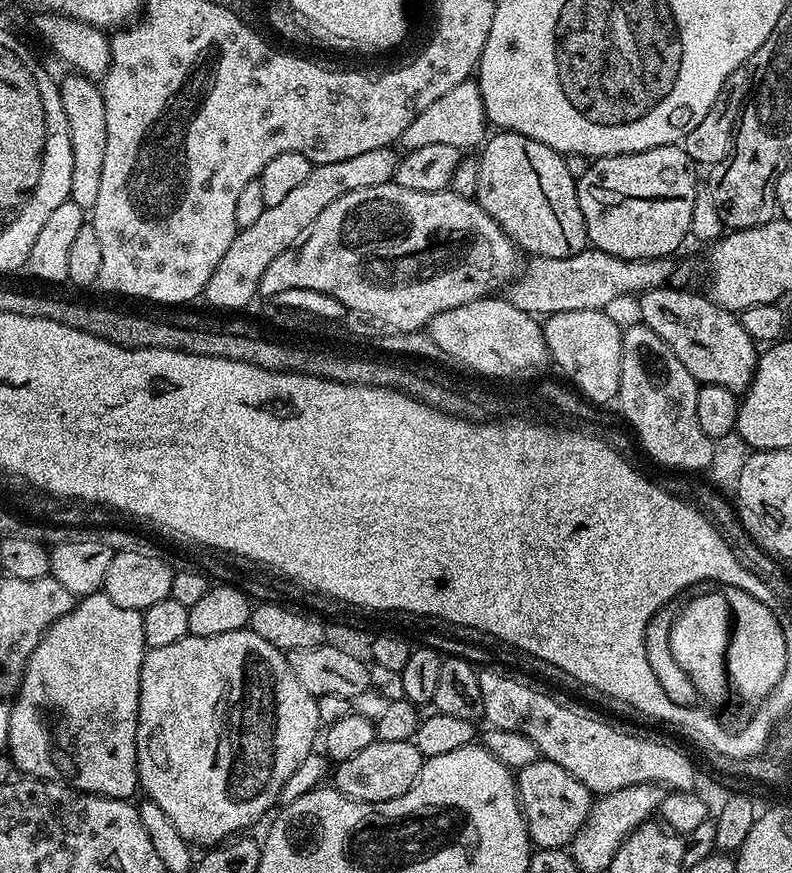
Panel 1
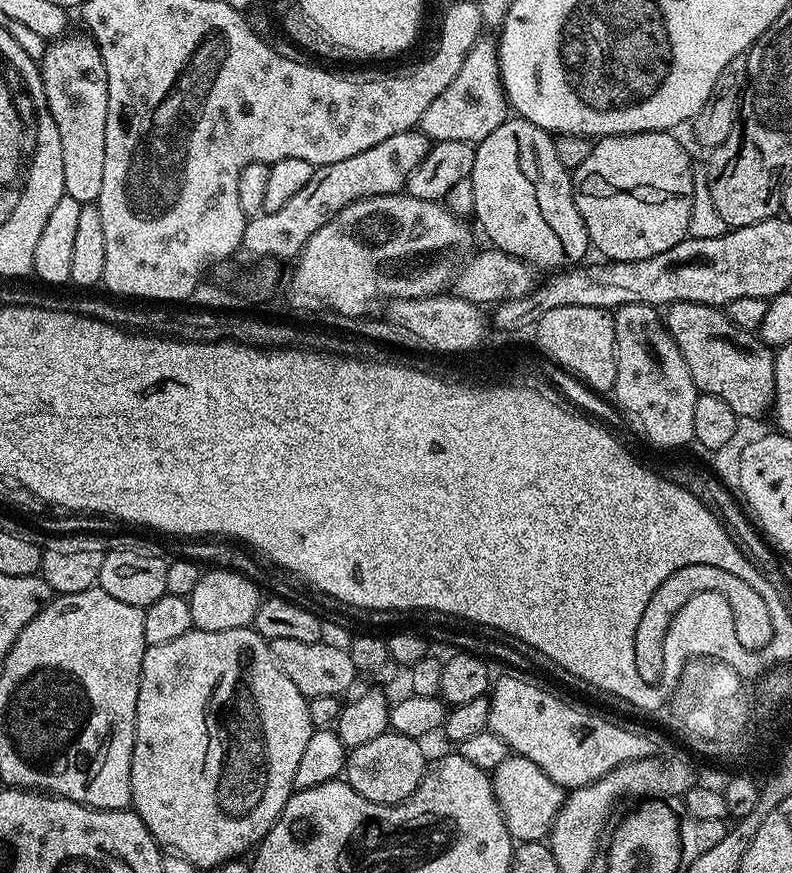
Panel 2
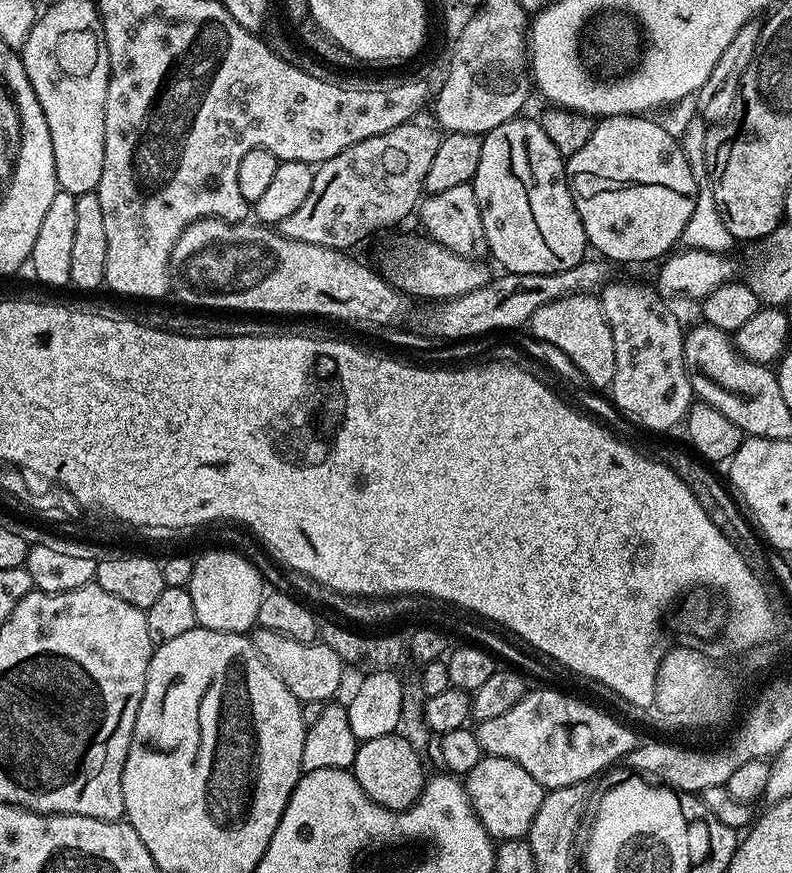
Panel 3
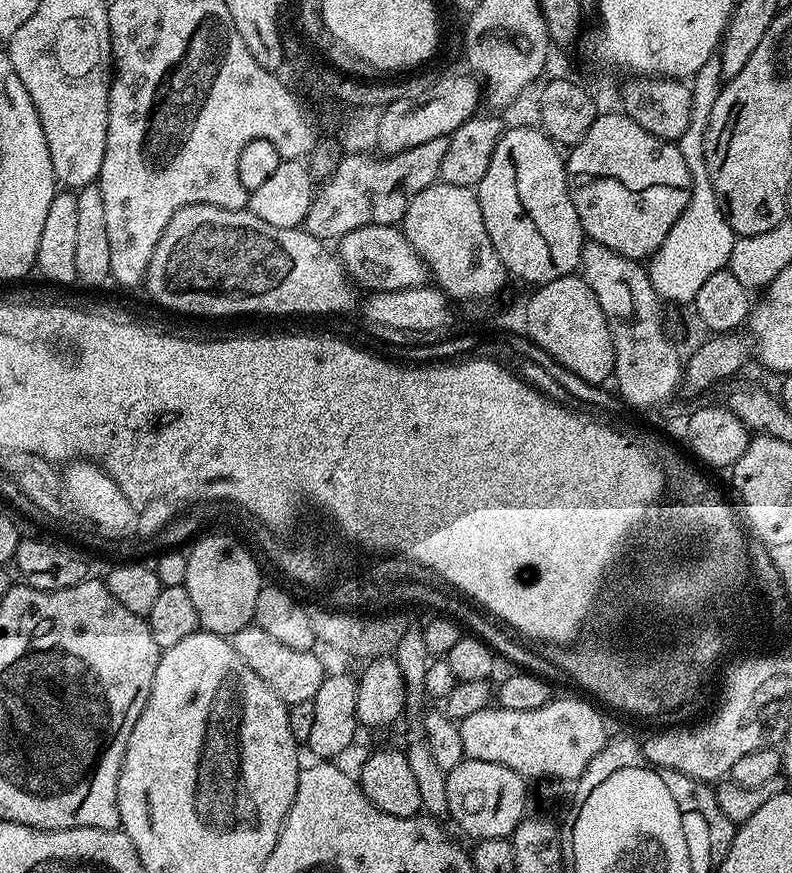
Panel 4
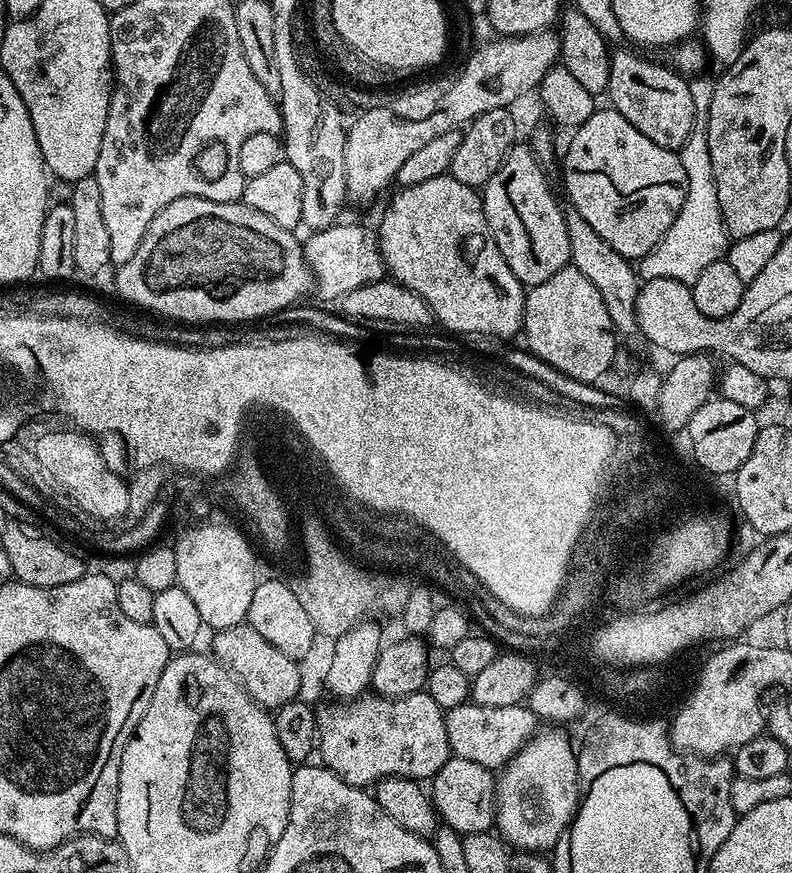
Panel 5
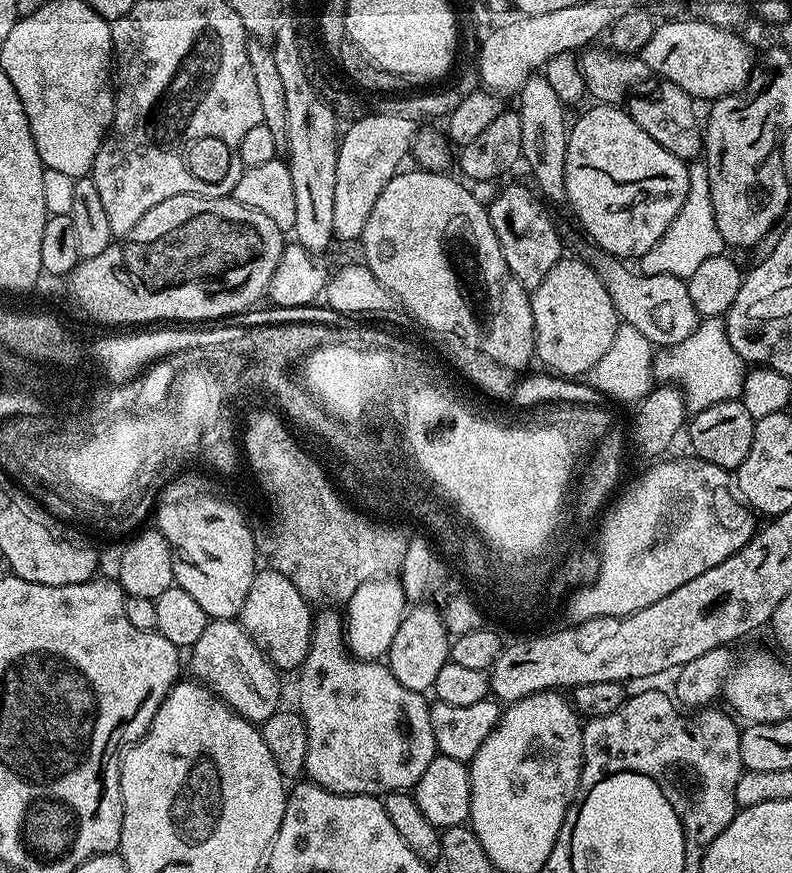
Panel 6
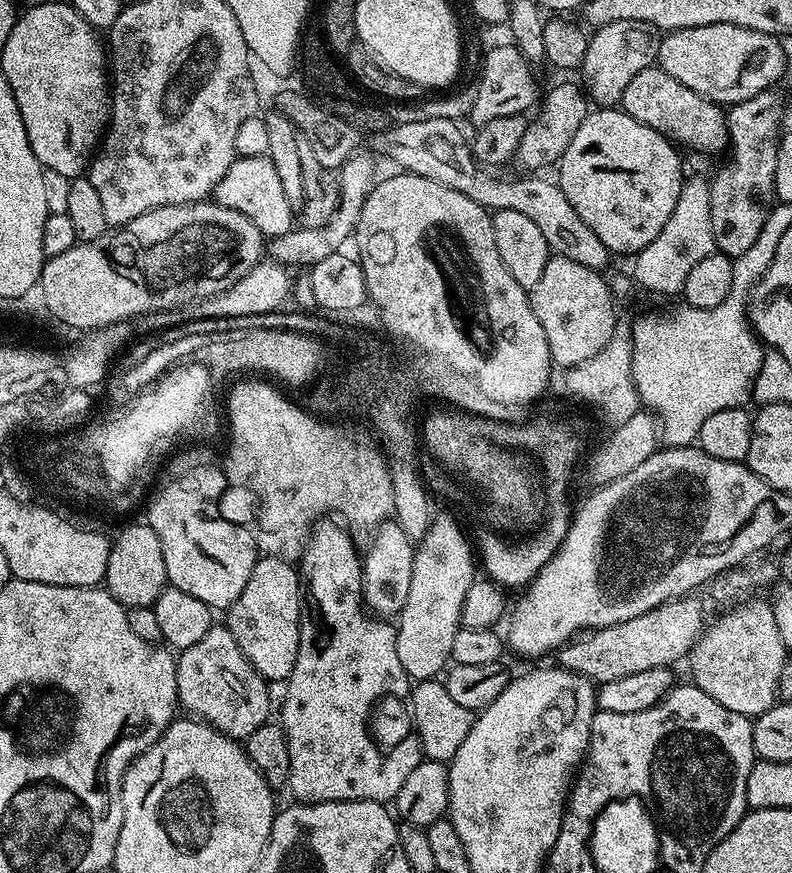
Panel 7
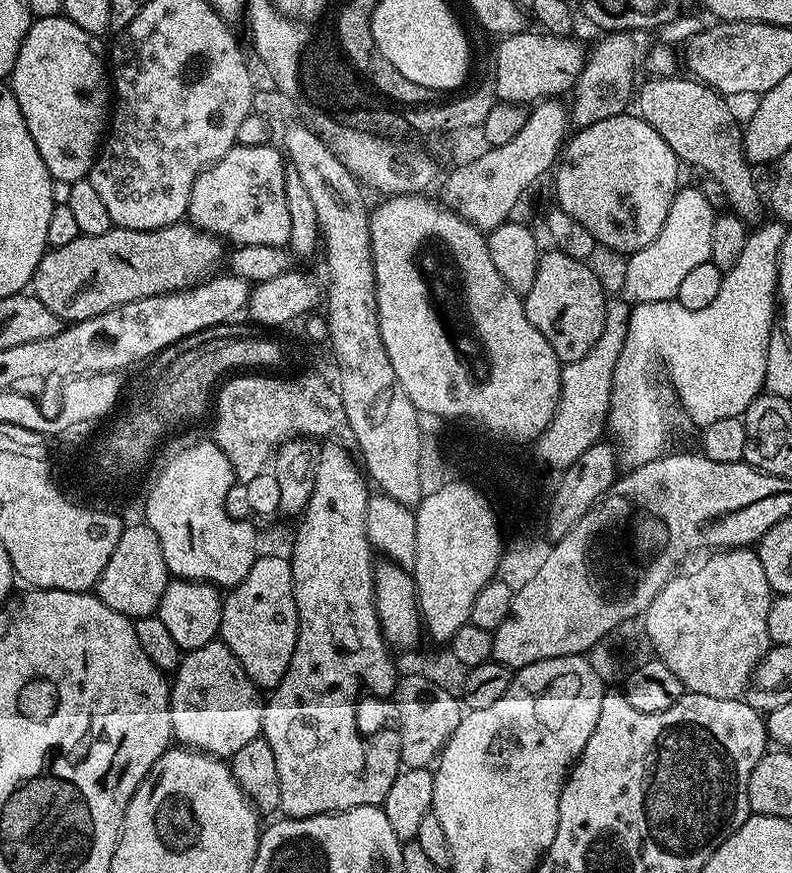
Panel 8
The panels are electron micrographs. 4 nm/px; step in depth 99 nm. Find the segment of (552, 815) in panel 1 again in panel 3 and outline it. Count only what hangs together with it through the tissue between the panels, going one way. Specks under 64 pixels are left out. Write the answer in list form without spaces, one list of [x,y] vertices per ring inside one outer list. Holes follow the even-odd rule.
[[[481,755],[478,766],[466,773],[462,783],[477,818],[493,841],[527,837],[534,822],[534,814],[538,814],[538,806],[542,806],[544,801],[546,789],[534,782],[531,774],[522,770],[518,762],[510,762],[510,758]]]

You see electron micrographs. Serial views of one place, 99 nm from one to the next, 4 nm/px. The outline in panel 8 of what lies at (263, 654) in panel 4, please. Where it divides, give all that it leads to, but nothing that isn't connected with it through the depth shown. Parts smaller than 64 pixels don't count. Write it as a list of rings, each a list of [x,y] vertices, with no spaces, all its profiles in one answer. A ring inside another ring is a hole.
[[[217,638],[206,646],[185,651],[180,664],[170,680],[170,722],[172,735],[177,745],[195,748],[198,752],[206,752],[210,756],[230,758],[246,746],[246,742],[257,739],[262,732],[264,704],[256,684],[242,670],[242,662],[234,658],[234,654],[226,647],[224,641]]]

